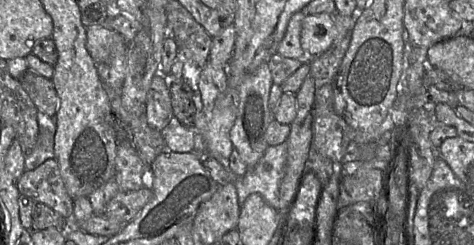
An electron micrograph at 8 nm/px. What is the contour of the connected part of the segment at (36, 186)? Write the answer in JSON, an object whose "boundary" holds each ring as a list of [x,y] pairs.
{"boundary":[[[48,159],[34,170],[26,170],[17,180],[21,195],[46,204],[64,219],[74,217],[73,199],[69,196],[56,159]]]}

